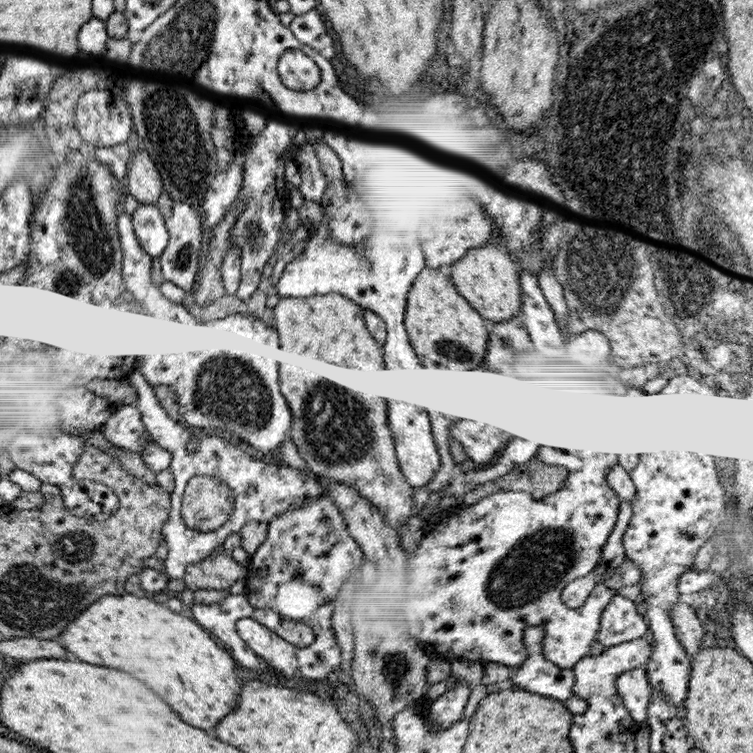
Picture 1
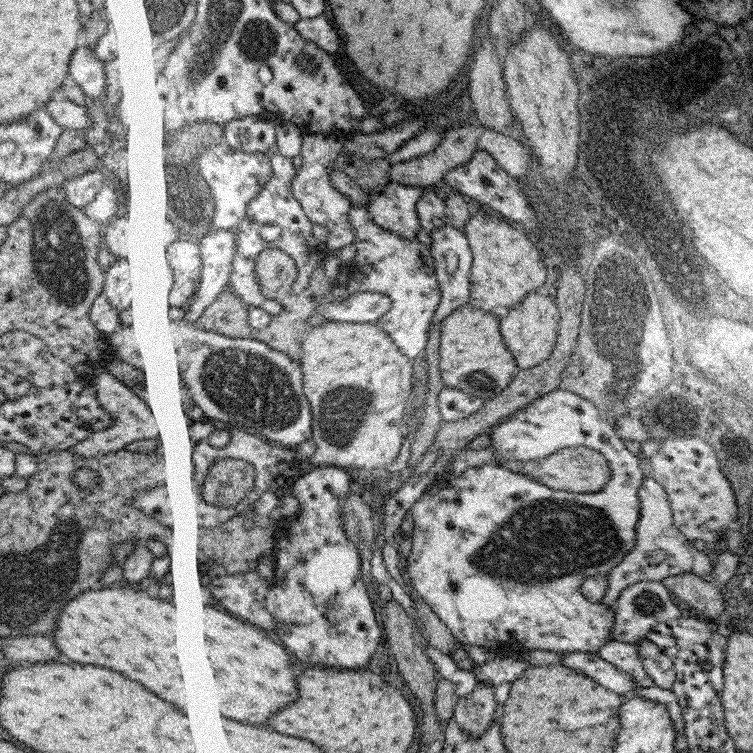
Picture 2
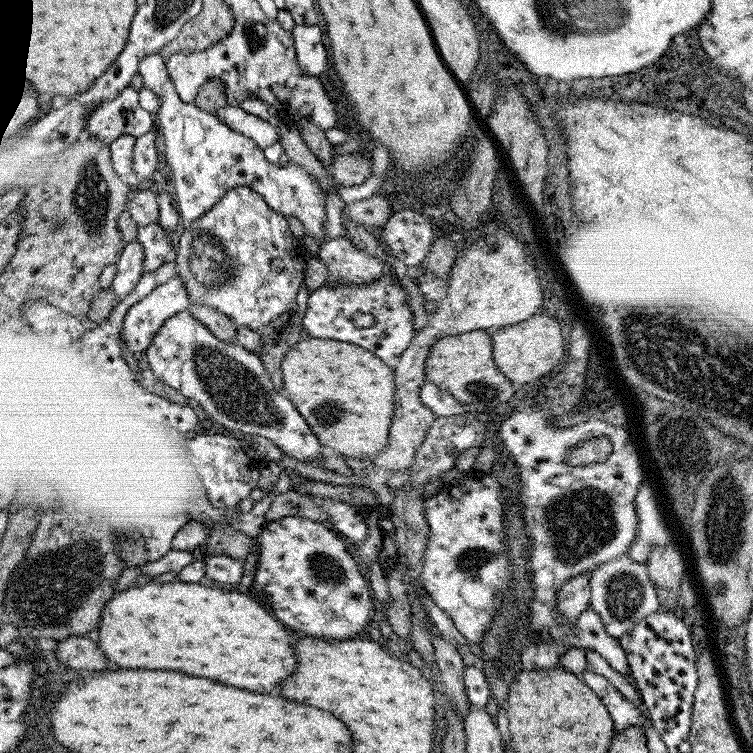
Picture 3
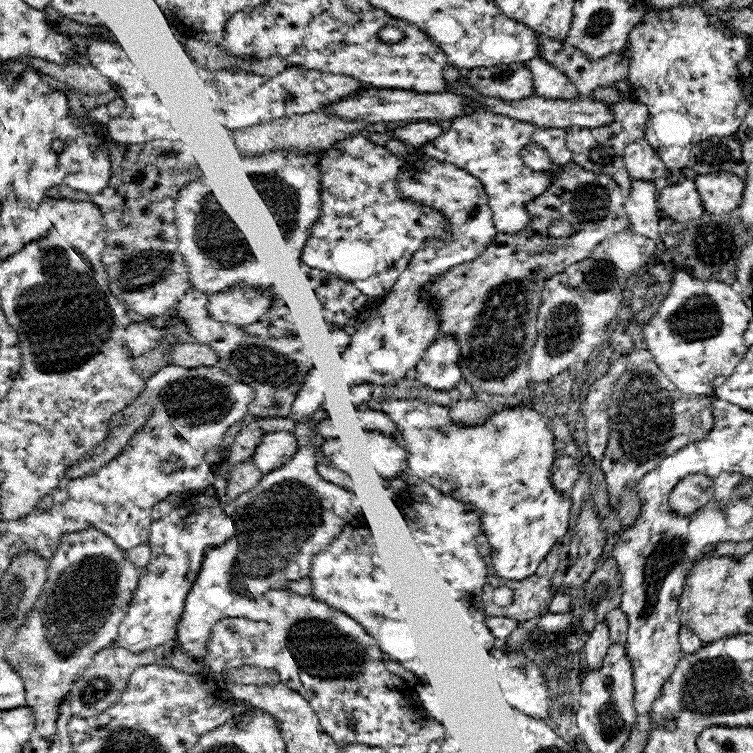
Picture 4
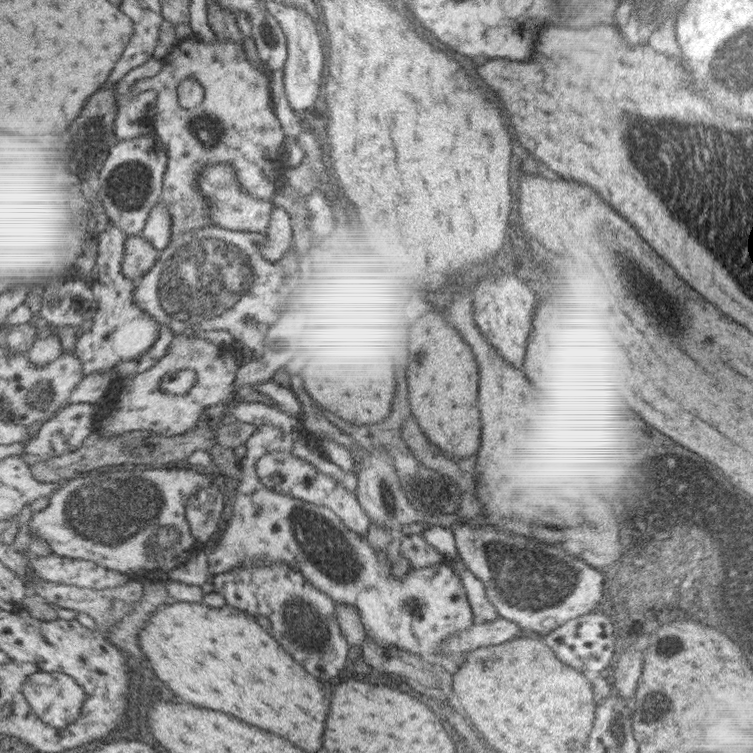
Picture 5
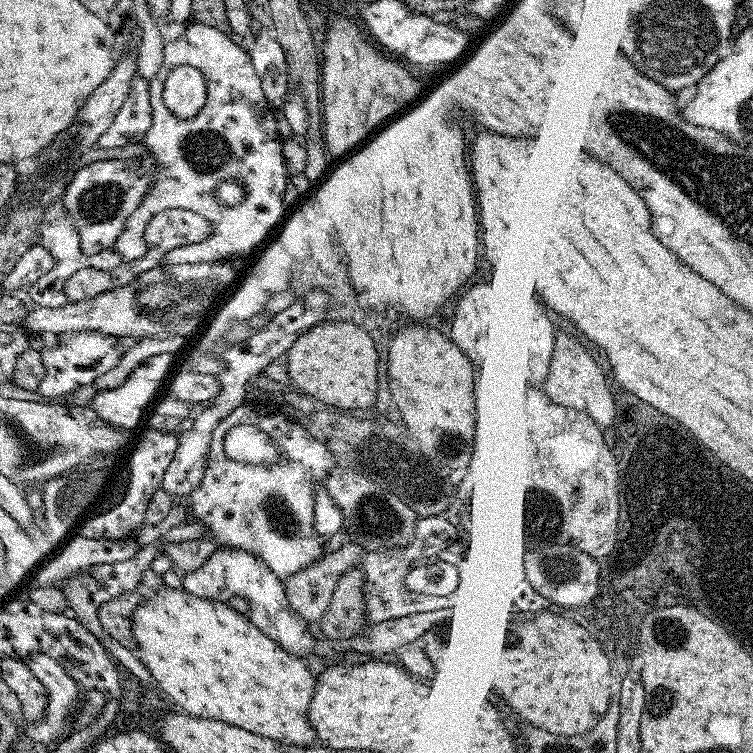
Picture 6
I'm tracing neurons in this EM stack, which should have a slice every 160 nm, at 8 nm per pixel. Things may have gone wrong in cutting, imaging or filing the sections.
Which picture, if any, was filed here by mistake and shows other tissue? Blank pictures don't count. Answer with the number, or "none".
4

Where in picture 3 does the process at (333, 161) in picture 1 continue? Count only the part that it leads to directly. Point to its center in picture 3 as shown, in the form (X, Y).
(328, 319)

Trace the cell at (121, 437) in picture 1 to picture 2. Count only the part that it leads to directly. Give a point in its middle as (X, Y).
(132, 422)

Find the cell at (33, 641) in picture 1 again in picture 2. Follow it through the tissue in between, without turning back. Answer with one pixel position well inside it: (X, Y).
(27, 649)

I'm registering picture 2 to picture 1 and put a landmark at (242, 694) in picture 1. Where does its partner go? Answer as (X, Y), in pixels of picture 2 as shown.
(284, 680)

